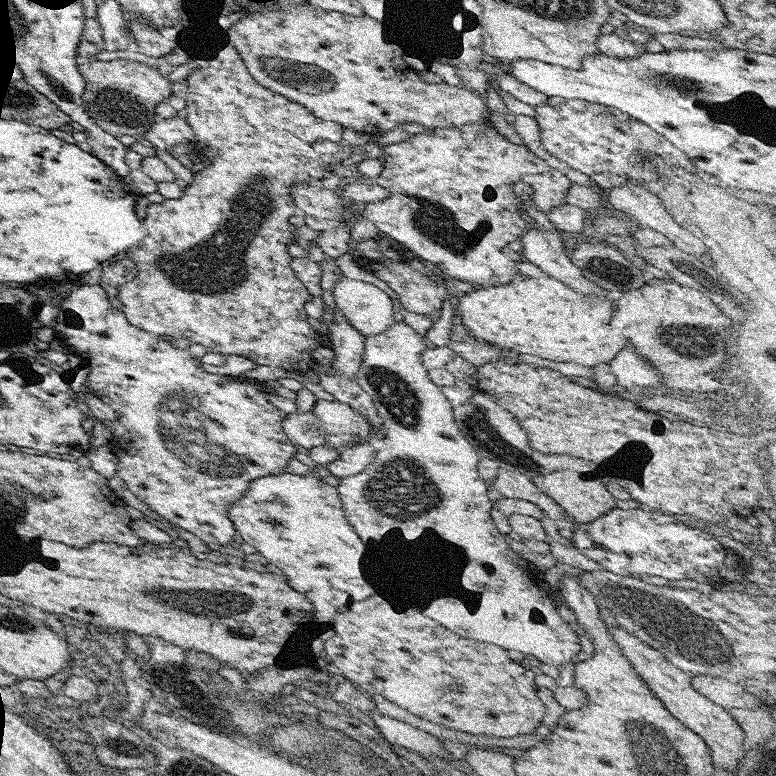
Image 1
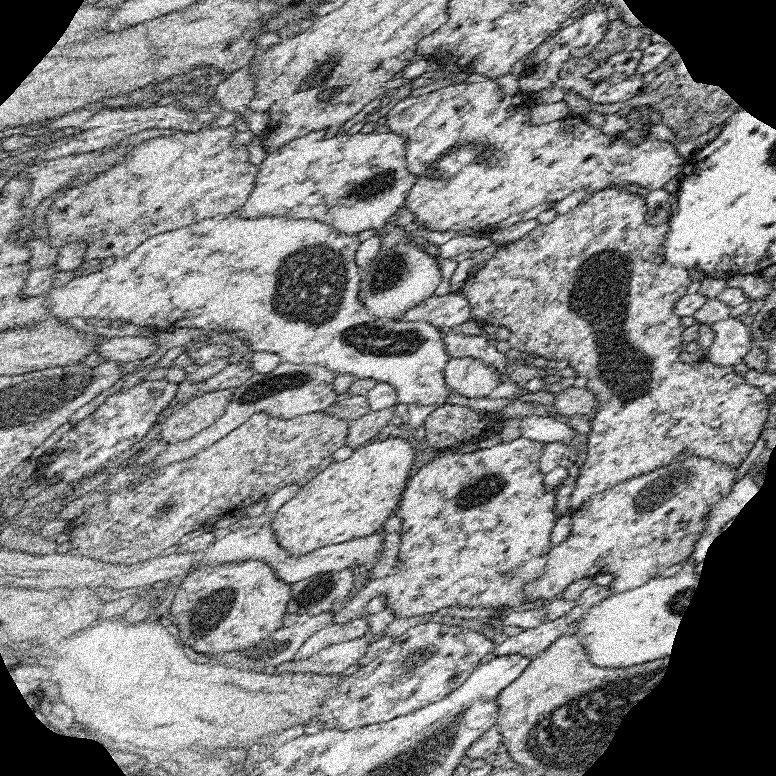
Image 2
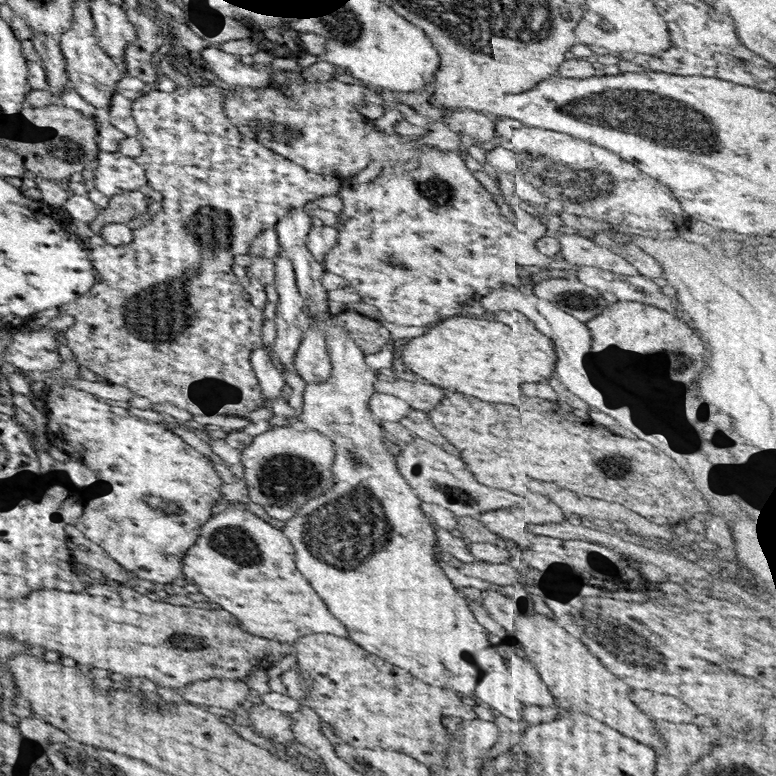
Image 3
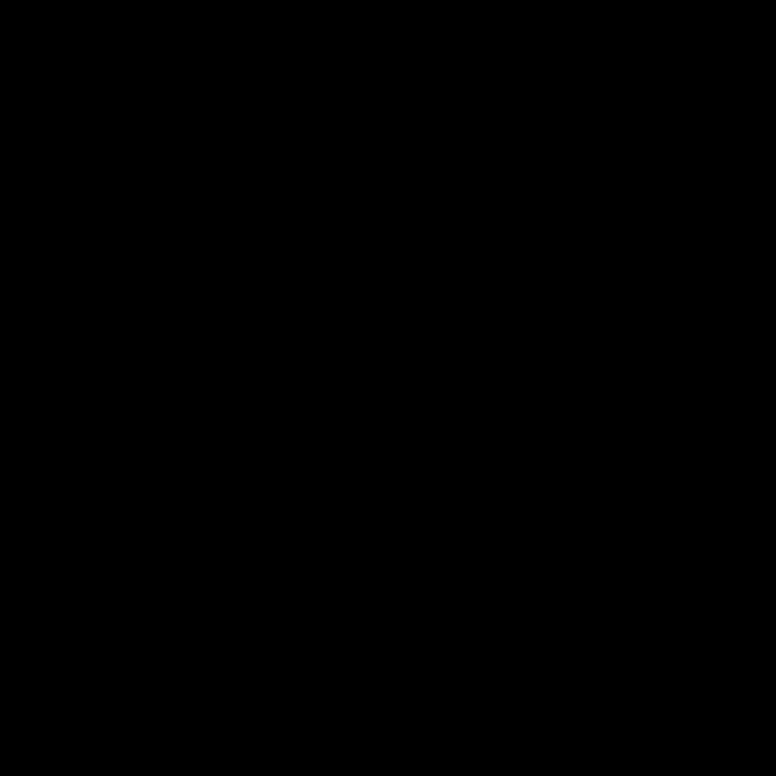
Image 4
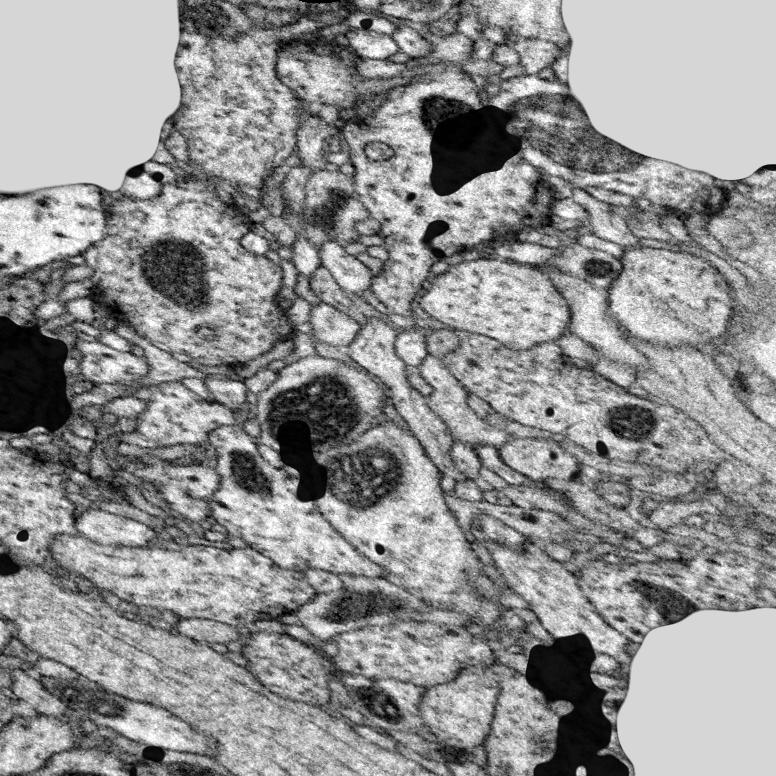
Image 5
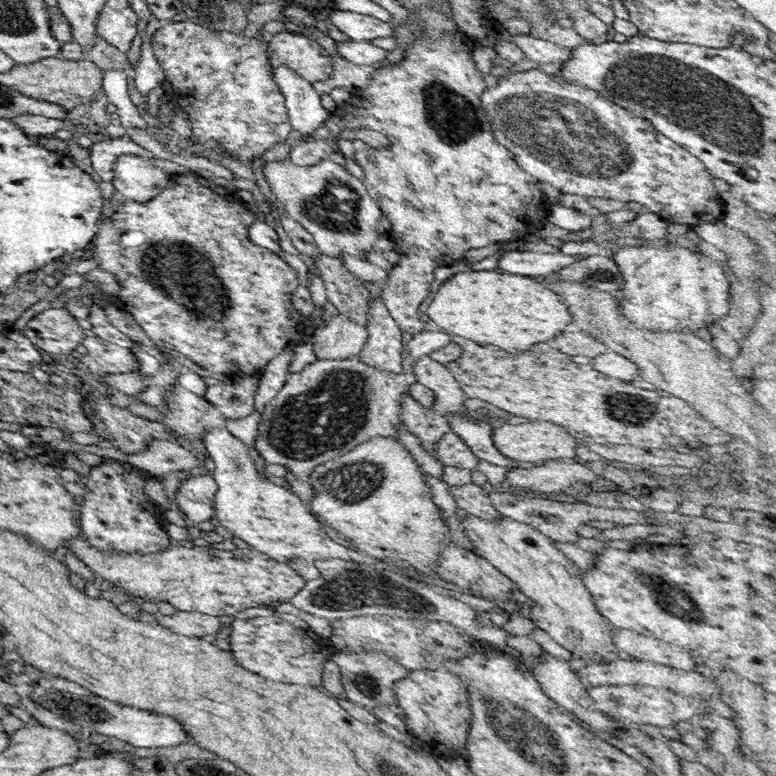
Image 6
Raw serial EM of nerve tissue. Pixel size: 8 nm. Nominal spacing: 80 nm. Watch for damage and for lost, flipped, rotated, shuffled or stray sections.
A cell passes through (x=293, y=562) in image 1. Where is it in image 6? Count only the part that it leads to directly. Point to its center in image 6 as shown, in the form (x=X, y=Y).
(x=272, y=521)

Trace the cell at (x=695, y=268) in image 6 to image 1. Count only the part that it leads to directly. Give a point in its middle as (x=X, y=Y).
(x=676, y=333)

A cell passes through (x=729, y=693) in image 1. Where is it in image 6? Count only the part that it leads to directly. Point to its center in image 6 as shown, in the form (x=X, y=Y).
(x=639, y=647)

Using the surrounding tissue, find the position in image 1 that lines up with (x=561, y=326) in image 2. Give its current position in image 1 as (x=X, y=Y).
(x=266, y=271)

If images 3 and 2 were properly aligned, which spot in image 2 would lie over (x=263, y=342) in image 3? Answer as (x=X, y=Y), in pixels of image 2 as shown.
(x=510, y=342)

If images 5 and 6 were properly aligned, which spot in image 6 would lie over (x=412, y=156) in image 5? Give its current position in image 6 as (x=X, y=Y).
(x=415, y=152)

